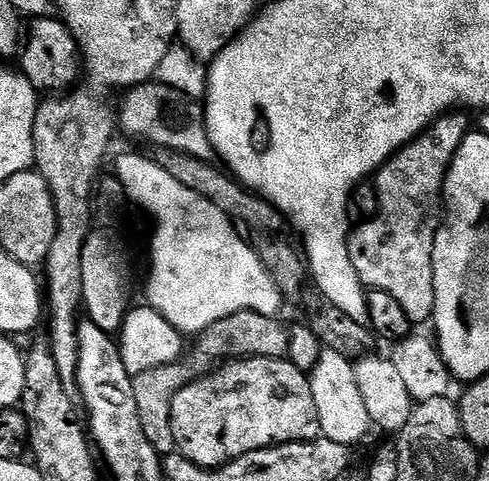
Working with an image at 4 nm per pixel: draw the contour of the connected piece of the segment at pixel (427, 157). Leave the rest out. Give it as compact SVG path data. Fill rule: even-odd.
M466 112L445 114L424 134L394 153L372 178L378 193L378 211L350 236L352 268L356 268L363 287L386 290L404 307L404 312L408 312L411 324L429 323L434 316L432 252L444 214L442 190L446 187L446 172L460 144L471 133L470 118Z

